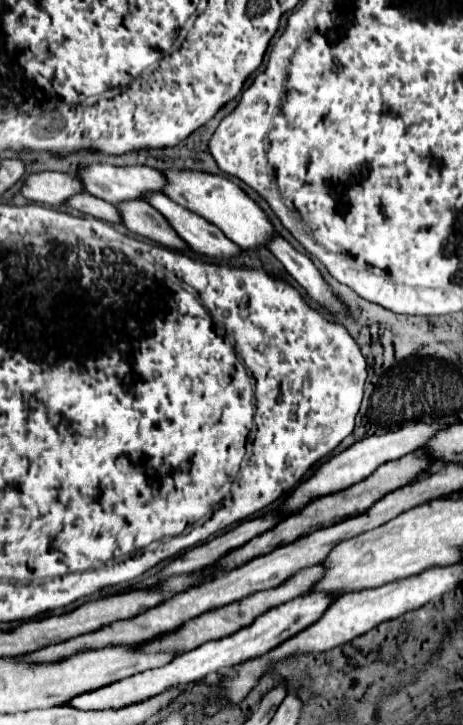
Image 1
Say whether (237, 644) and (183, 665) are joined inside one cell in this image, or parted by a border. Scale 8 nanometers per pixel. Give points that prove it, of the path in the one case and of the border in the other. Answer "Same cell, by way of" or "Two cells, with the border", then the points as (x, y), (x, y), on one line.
Same cell, by way of (209, 654)

